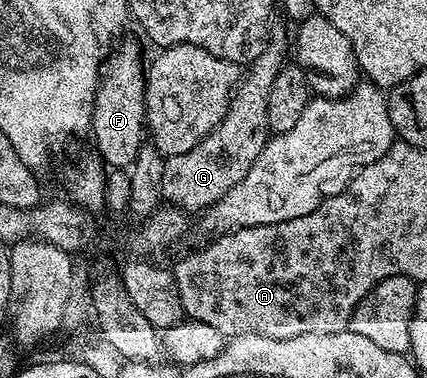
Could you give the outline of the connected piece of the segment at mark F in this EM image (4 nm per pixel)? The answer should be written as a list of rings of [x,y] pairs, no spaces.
[[[122,42],[108,55],[102,67],[103,77],[96,90],[96,108],[92,113],[90,131],[91,137],[96,137],[96,146],[101,154],[99,157],[112,168],[131,167],[133,160],[138,156],[138,148],[146,138],[144,112],[146,62],[140,59],[138,43]]]

